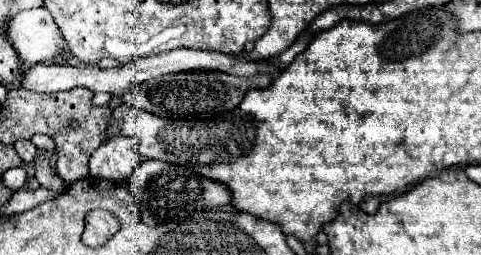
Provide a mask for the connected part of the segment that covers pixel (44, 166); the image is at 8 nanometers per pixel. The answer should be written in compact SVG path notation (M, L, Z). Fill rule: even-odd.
M39 151L37 159L35 159L35 177L41 183L41 187L53 191L53 193L63 193L67 183L51 169L49 159L43 155L43 151Z

